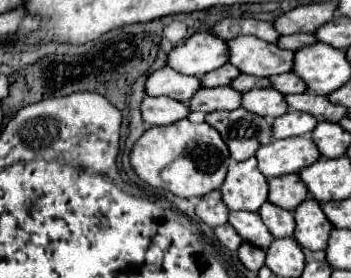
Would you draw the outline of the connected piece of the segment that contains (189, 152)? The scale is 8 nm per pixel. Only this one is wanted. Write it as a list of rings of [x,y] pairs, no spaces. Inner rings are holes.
[[[188,119],[146,129],[130,151],[130,165],[146,185],[186,199],[204,197],[218,189],[226,177],[228,161],[230,153],[218,131],[208,123],[192,123]]]

